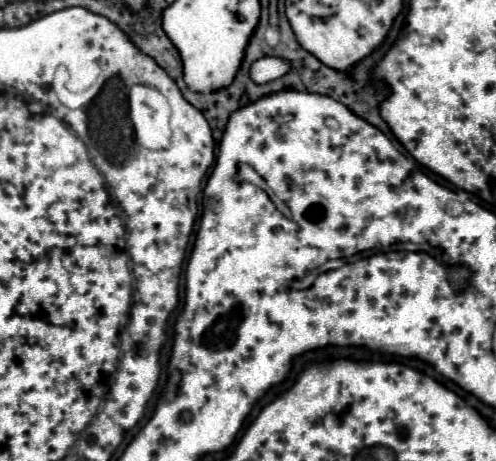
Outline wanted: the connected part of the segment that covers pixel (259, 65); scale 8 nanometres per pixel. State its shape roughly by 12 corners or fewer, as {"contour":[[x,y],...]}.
{"contour":[[261,58],[251,66],[251,80],[267,84],[289,72],[279,58]]}

